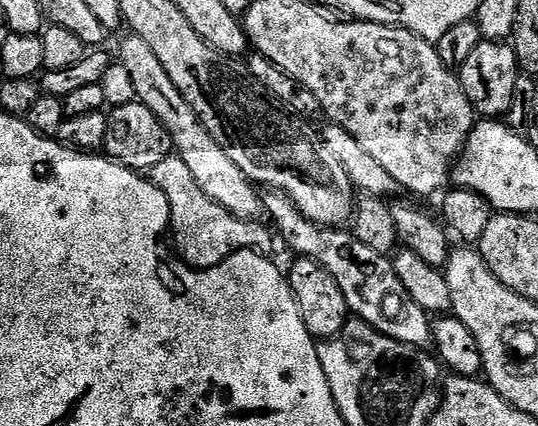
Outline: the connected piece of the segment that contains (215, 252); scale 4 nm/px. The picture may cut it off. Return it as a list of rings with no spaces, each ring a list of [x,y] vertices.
[[[175,153],[175,161],[171,161],[171,155],[165,157],[165,161],[157,161],[157,165],[152,167],[149,175],[150,178],[158,184],[159,188],[167,194],[167,200],[171,206],[171,225],[170,234],[175,234],[174,246],[177,248],[178,254],[183,262],[190,263],[196,269],[204,267],[216,267],[218,263],[223,263],[231,255],[236,255],[239,251],[258,248],[258,243],[263,243],[267,239],[267,231],[262,227],[261,222],[252,221],[248,227],[241,225],[241,219],[233,221],[223,213],[223,207],[217,209],[217,206],[211,205],[211,195],[207,191],[197,191],[197,185],[193,185],[195,177],[189,177],[191,169],[185,169],[185,165],[181,165],[181,161],[177,161],[177,153]]]

